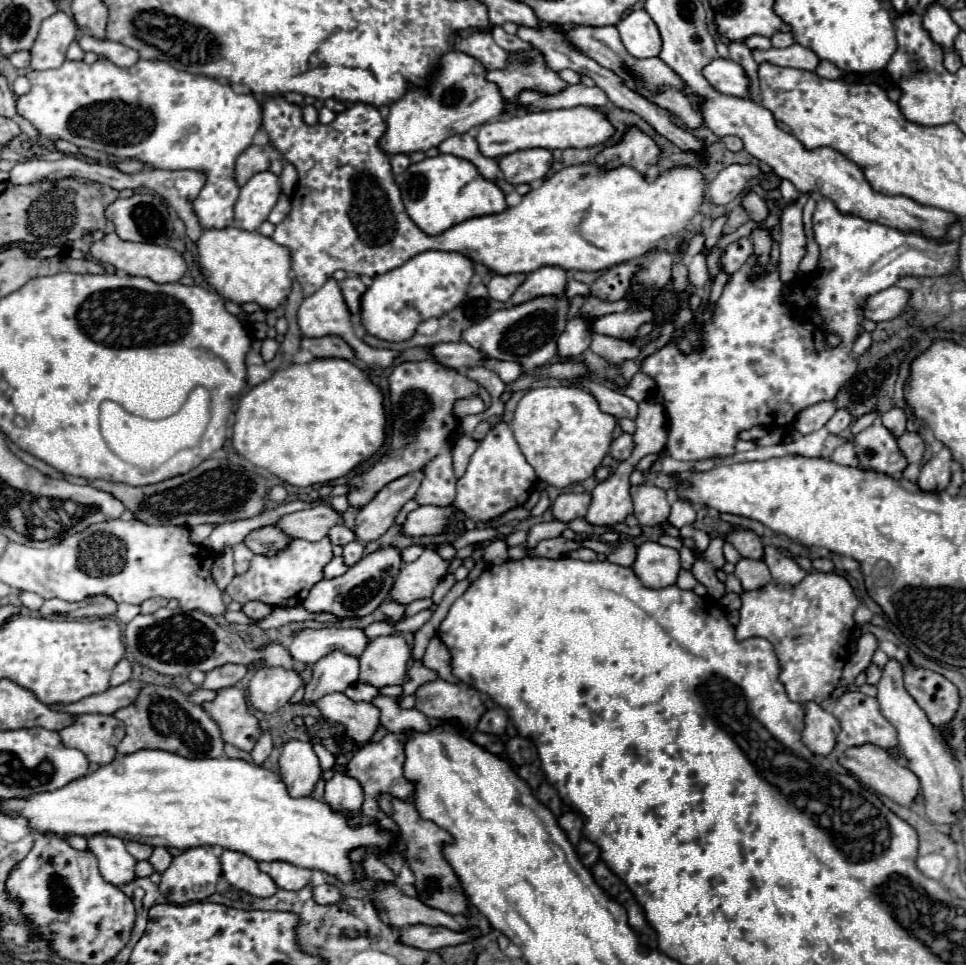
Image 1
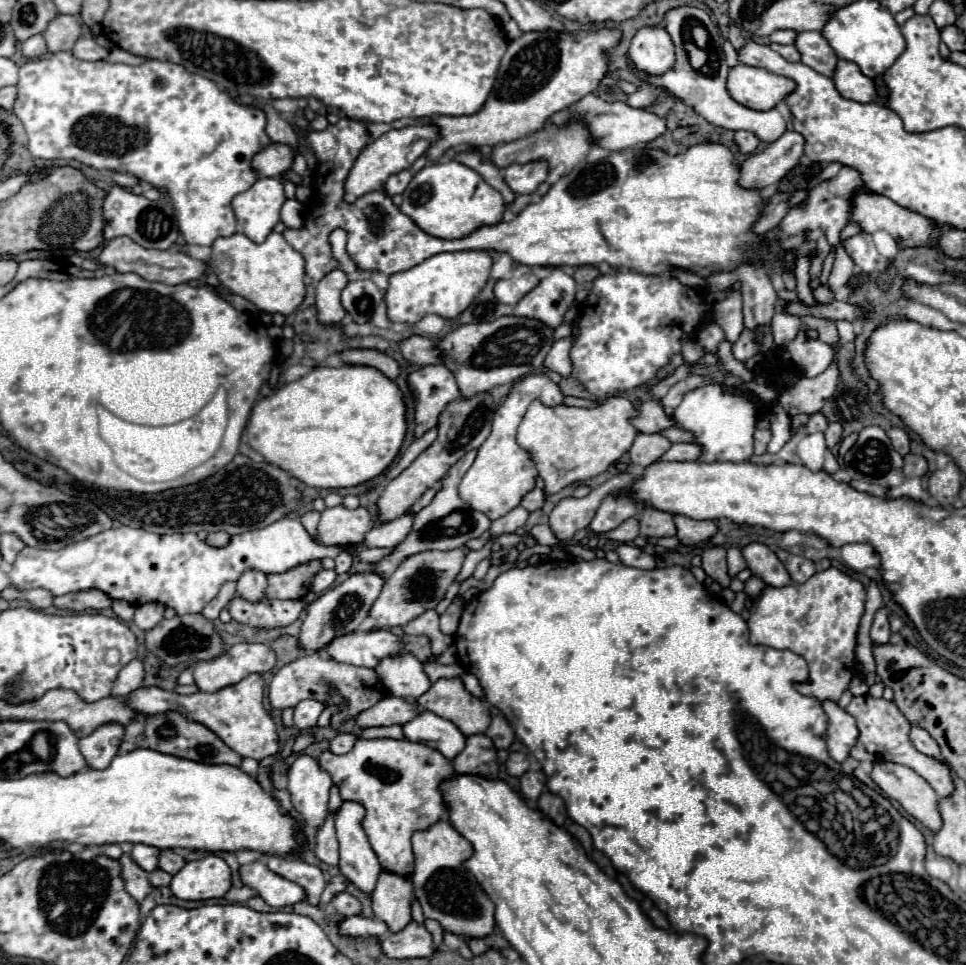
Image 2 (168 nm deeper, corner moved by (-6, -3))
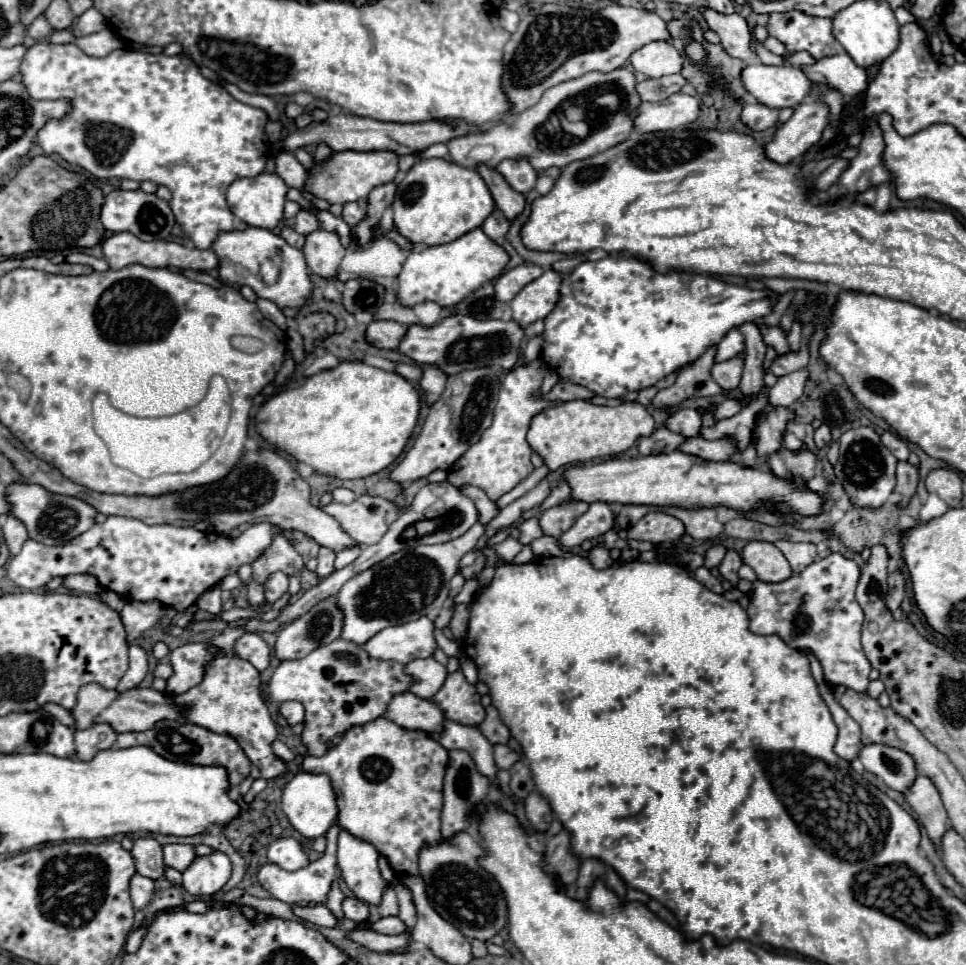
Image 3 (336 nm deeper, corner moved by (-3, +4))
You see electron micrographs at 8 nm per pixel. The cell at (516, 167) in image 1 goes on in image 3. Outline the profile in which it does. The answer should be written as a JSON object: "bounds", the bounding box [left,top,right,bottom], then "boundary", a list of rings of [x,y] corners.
{"bounds":[496,159,538,193],"boundary":[[[506,159],[496,169],[498,169],[498,173],[502,173],[506,177],[506,181],[518,193],[528,193],[530,189],[534,189],[536,179],[538,179],[538,171],[534,167],[530,167],[530,163],[526,163],[526,159],[516,159],[516,161]]]}

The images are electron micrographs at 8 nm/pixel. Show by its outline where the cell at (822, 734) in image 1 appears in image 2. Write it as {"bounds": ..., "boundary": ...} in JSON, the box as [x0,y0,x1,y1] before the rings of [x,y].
{"bounds":[823,700,859,762],"boundary":[[[831,700],[823,702],[823,710],[829,716],[829,730],[825,734],[829,754],[835,762],[845,762],[845,758],[849,756],[851,748],[859,738],[855,718],[847,714],[843,708],[839,708],[837,702]]]}

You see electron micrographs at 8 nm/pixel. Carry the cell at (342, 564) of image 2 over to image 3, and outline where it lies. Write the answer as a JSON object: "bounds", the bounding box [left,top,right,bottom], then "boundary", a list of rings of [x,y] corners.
{"bounds":[316,547,336,577],"boundary":[[[320,547],[318,551],[318,569],[316,573],[320,577],[328,577],[334,573],[334,559],[336,559],[336,553],[330,551],[328,547]]]}

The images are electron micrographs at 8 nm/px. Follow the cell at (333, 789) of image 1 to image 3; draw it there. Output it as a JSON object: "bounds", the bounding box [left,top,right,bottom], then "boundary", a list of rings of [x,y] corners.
{"bounds":[338,829,386,905],"boundary":[[[346,829],[338,835],[338,869],[354,895],[370,905],[378,905],[386,881],[378,869],[378,851],[372,843],[350,835]]]}

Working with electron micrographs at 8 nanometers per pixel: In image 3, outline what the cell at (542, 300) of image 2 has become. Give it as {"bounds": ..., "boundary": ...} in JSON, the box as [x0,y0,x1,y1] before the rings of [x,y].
{"bounds":[512,269,562,327],"boundary":[[[546,269],[512,299],[512,317],[522,327],[544,319],[554,309],[554,303],[558,303],[558,287],[562,287],[562,275]]]}

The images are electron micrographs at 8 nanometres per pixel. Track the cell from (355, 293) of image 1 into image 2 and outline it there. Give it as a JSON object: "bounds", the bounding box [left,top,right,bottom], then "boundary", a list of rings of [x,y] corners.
{"bounds":[341,280,383,324],"boundary":[[[371,280],[349,282],[341,294],[341,304],[345,312],[357,324],[369,322],[377,306],[381,306],[381,302],[383,302],[383,292]]]}

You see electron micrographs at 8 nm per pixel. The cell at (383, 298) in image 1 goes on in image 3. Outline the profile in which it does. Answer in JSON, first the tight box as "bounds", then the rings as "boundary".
{"bounds":[396,229,508,307],"boundary":[[[474,229],[456,241],[412,251],[398,275],[396,299],[404,307],[414,307],[424,301],[434,301],[440,307],[454,307],[472,291],[476,291],[484,281],[498,277],[506,263],[508,255],[504,249],[488,239],[482,229]]]}

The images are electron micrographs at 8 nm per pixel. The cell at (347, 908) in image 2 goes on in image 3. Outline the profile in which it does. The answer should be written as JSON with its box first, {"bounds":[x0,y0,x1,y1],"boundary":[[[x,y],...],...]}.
{"bounds":[342,897,368,921],"boundary":[[[346,897],[342,901],[342,911],[346,919],[352,921],[366,921],[368,919],[368,905],[356,897]]]}

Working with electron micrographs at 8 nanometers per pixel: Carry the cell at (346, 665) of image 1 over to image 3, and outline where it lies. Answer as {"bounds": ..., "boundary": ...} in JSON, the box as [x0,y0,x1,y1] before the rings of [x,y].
{"bounds":[280,701,304,725],"boundary":[[[286,701],[286,703],[282,703],[280,705],[280,713],[286,717],[286,721],[290,725],[296,725],[296,723],[304,721],[304,707],[298,701]]]}

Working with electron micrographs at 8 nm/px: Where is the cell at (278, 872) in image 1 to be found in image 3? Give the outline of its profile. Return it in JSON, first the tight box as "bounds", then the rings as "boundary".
{"bounds":[268,837,310,871],"boundary":[[[290,837],[288,839],[276,839],[268,847],[268,861],[276,863],[278,867],[282,867],[286,871],[298,871],[310,863],[306,853],[302,851],[300,843],[296,839],[290,839]]]}

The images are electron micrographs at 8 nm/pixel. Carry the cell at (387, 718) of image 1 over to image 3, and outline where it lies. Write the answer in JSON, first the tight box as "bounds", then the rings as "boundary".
{"bounds":[440,721,496,779],"boundary":[[[444,721],[444,731],[440,733],[440,743],[442,747],[450,749],[464,749],[472,753],[476,767],[482,775],[492,779],[496,775],[496,765],[492,757],[492,745],[490,741],[476,729],[476,727],[466,727],[460,723],[450,723]]]}

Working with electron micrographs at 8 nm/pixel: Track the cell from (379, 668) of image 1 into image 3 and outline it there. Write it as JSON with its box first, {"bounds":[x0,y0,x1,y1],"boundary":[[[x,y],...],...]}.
{"bounds":[404,657,448,699],"boundary":[[[432,657],[428,659],[414,659],[410,663],[404,665],[406,675],[410,675],[414,679],[414,683],[410,685],[410,691],[422,699],[430,699],[444,683],[448,671],[444,665],[440,665],[438,661],[434,661]]]}

